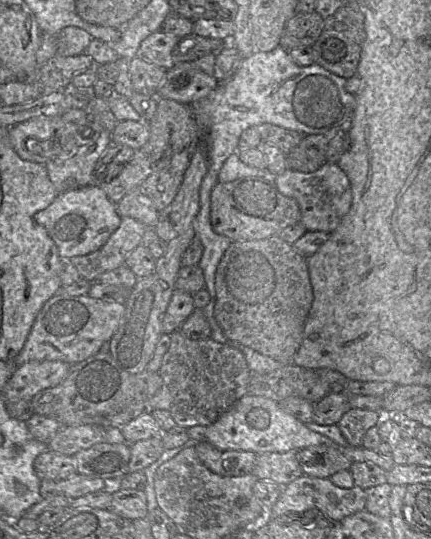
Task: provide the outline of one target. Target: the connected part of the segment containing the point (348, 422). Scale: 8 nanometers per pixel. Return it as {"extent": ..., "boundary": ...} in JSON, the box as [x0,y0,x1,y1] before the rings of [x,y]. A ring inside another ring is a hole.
{"extent":[338,408,385,447],"boundary":[[[352,408],[346,412],[338,422],[348,444],[352,447],[362,447],[367,431],[378,426],[385,414],[378,411]]]}

